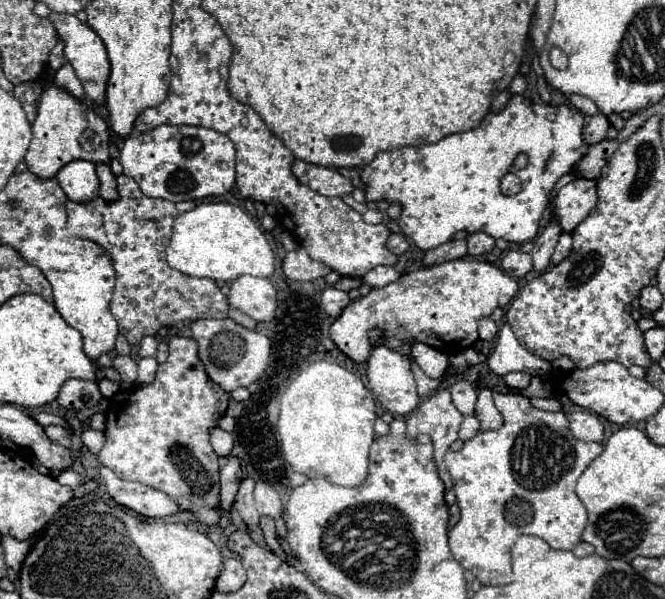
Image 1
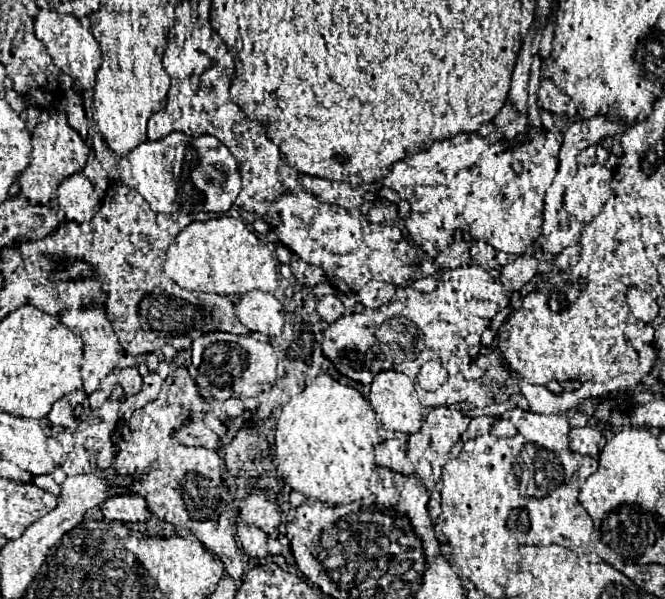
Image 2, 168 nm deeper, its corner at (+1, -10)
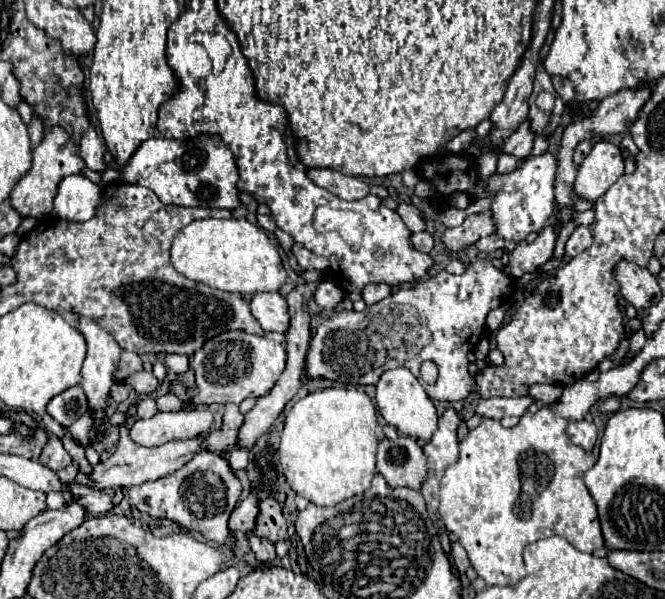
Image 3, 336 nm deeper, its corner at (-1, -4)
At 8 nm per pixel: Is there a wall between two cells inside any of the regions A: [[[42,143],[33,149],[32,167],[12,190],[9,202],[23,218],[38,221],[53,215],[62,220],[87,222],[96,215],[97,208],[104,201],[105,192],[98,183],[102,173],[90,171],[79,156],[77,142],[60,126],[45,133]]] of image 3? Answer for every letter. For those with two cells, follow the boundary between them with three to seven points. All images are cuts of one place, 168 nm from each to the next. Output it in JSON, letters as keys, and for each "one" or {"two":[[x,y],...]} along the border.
{"A":{"two":[[97,184],[81,173],[66,175],[58,183],[52,200],[51,214]]}}

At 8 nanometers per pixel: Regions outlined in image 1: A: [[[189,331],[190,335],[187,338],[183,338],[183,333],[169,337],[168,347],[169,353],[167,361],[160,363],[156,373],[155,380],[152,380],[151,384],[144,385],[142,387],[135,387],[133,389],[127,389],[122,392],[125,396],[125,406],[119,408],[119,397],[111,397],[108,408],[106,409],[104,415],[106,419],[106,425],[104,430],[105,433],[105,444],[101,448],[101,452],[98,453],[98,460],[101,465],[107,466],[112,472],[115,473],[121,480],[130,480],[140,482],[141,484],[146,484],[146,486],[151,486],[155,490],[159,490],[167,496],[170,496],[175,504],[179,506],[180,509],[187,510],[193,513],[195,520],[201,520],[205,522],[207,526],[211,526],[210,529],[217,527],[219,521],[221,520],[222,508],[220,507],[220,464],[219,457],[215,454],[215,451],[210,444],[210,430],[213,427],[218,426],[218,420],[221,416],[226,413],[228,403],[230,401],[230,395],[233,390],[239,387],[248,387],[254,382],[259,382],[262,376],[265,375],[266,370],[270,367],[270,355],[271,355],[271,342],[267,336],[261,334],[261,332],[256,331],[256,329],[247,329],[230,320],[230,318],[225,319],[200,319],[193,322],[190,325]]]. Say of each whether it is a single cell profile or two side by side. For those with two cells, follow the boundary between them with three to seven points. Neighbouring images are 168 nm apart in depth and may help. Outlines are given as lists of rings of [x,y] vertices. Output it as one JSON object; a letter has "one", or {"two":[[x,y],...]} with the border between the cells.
{"A":{"two":[[191,335],[197,345],[197,354],[204,372],[228,394]]}}

